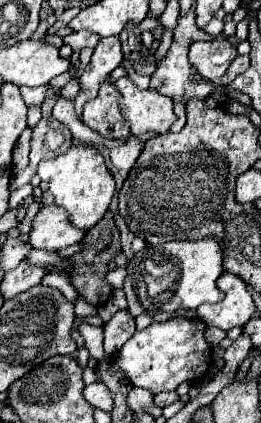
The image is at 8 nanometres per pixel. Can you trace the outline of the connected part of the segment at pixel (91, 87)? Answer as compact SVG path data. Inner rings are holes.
M100 38L100 42L94 48L92 60L84 68L80 76L80 92L74 100L74 108L77 116L81 119L83 106L86 102L94 99L98 94L98 88L102 80L122 62L122 50L120 50L120 38Z

